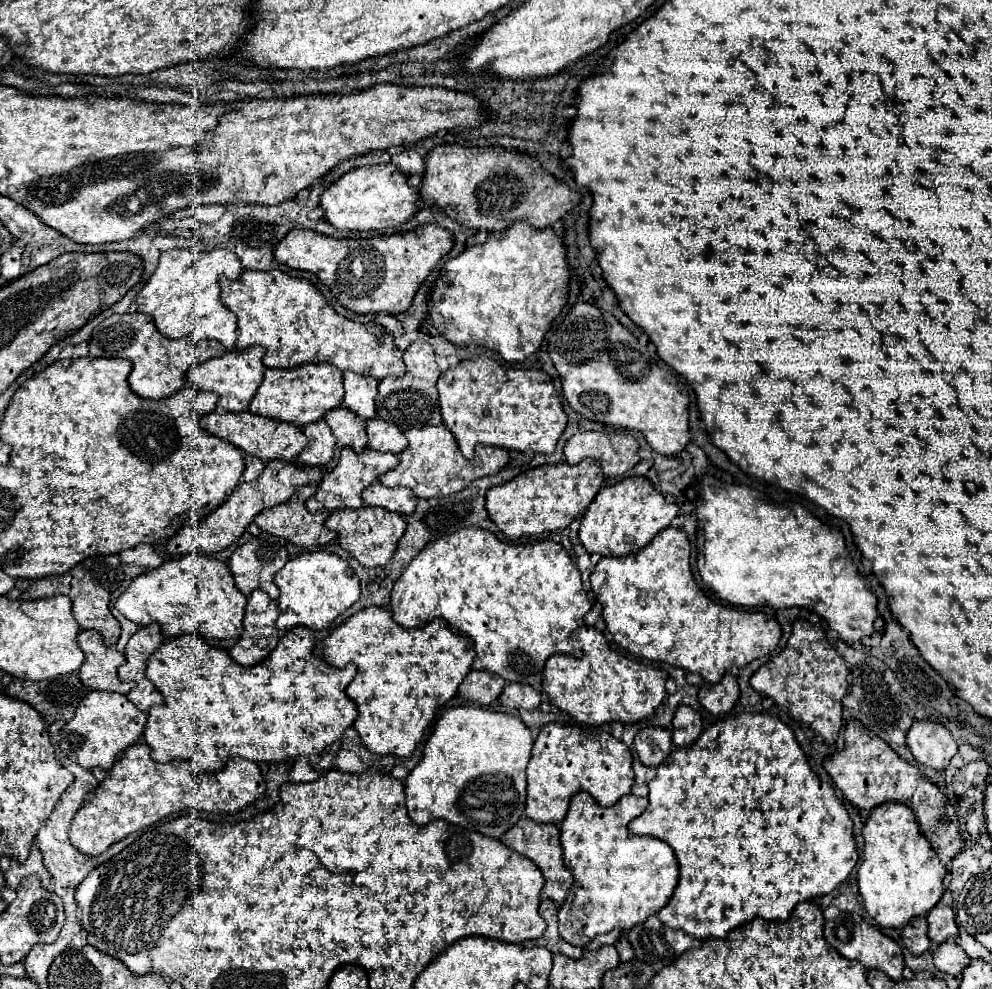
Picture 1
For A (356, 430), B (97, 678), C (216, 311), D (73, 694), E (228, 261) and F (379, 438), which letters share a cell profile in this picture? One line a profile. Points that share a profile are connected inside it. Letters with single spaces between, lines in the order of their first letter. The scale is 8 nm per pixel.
A
B
C E
D
F

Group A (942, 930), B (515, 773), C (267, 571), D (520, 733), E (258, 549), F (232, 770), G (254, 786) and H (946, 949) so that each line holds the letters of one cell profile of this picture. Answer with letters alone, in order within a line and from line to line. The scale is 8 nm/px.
A
B D
C E
F G
H

